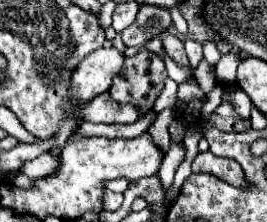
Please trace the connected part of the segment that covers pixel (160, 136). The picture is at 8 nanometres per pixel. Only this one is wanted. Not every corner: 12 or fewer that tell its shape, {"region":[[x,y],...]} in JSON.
{"region":[[173,110],[157,114],[148,130],[154,143],[169,150],[169,124]]}

